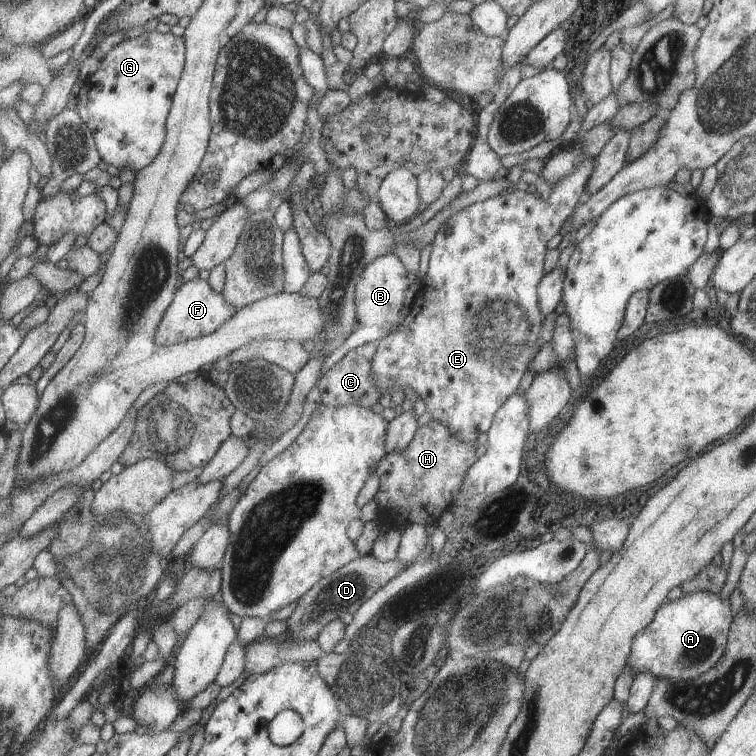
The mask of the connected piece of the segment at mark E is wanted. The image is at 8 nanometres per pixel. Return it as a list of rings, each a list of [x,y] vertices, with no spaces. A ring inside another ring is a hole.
[[[586,156],[574,169],[571,174],[564,176],[554,187],[552,194],[542,200],[537,195],[530,192],[523,192],[516,188],[514,192],[501,193],[486,201],[475,203],[473,206],[458,212],[455,216],[448,218],[444,224],[439,227],[438,233],[432,243],[432,253],[430,256],[430,267],[426,277],[421,282],[421,288],[414,296],[414,300],[408,307],[406,319],[402,322],[401,328],[394,333],[386,333],[377,341],[377,355],[373,359],[372,374],[377,386],[381,389],[381,394],[390,394],[392,388],[398,386],[403,392],[410,387],[416,392],[418,397],[422,397],[426,404],[426,410],[430,413],[434,421],[443,423],[452,435],[460,438],[466,443],[477,442],[480,434],[489,432],[494,424],[497,412],[506,403],[506,398],[516,393],[516,388],[520,384],[520,378],[528,370],[530,360],[536,356],[536,352],[542,346],[540,340],[540,326],[544,320],[544,314],[540,310],[540,300],[538,298],[537,288],[544,276],[544,254],[546,254],[546,242],[560,232],[564,220],[574,212],[582,193],[587,188],[590,176],[593,175],[596,167],[595,158]]]

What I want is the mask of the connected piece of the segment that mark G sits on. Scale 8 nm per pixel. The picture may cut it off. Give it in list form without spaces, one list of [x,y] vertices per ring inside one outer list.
[[[156,31],[147,32],[138,36],[137,38],[122,40],[117,46],[114,46],[106,57],[101,61],[100,68],[94,72],[91,76],[85,78],[83,86],[79,89],[77,93],[78,105],[76,108],[77,114],[86,124],[86,127],[90,130],[93,135],[100,159],[107,163],[108,165],[113,165],[118,169],[129,169],[133,172],[140,171],[142,168],[148,167],[161,153],[161,149],[165,145],[166,134],[168,130],[165,128],[165,124],[168,122],[169,113],[172,111],[173,107],[173,97],[177,93],[178,84],[181,81],[181,77],[184,75],[185,71],[185,42],[182,37],[174,36],[172,33],[162,34]]]

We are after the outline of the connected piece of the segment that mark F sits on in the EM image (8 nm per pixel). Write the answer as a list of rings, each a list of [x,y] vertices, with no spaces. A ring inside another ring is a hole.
[[[199,278],[184,281],[157,328],[156,342],[158,345],[176,345],[210,335],[218,331],[218,328],[221,328],[229,319],[233,319],[237,312],[238,309],[221,293],[216,292],[208,281]]]

